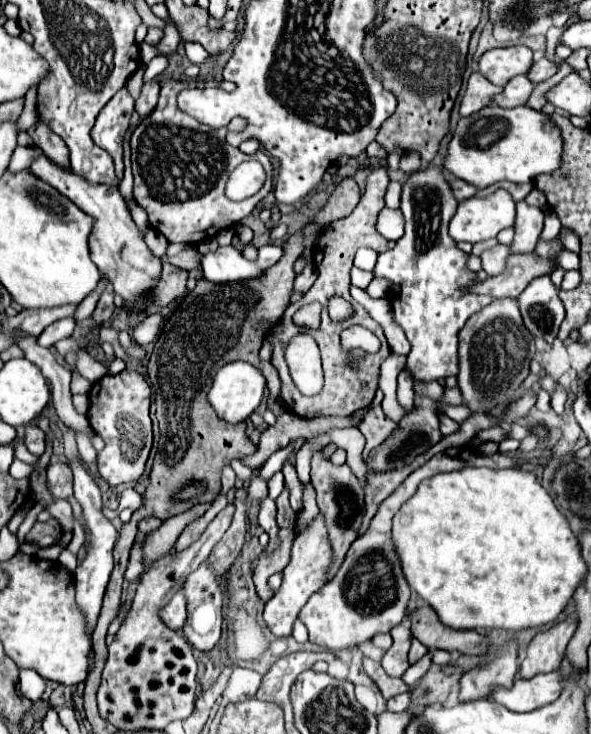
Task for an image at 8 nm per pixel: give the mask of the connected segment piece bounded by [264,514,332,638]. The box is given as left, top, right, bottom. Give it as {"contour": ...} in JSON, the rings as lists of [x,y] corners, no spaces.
{"contour":[[[318,514],[318,518],[312,522],[312,526],[306,532],[298,534],[298,538],[294,540],[290,562],[284,568],[282,586],[264,608],[264,620],[266,620],[266,624],[268,624],[268,628],[272,630],[274,636],[282,638],[282,636],[292,634],[292,624],[298,618],[298,612],[302,610],[306,600],[316,590],[320,590],[322,584],[326,584],[326,570],[328,570],[330,562],[332,562],[332,550],[328,546],[328,532],[324,530],[324,520]]]}

